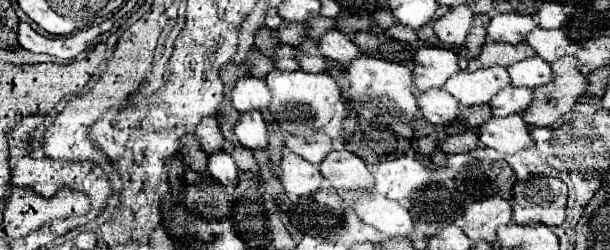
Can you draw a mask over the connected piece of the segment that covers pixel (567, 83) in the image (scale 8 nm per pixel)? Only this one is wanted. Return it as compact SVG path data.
M562 56L552 64L552 82L534 88L530 106L522 112L522 118L528 126L550 126L558 116L570 112L576 100L586 92L588 80L576 68L572 56Z

